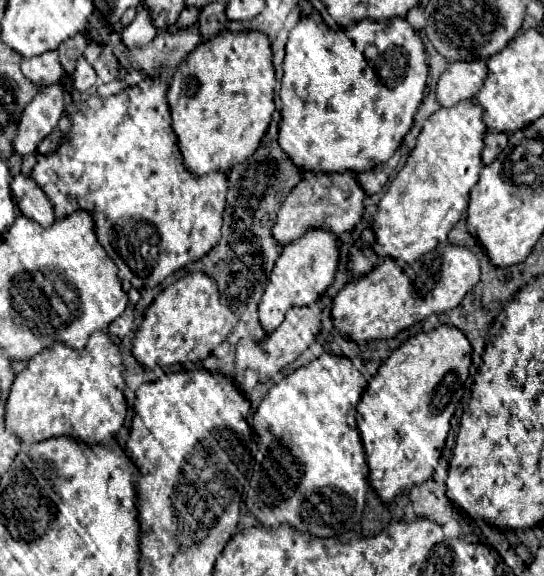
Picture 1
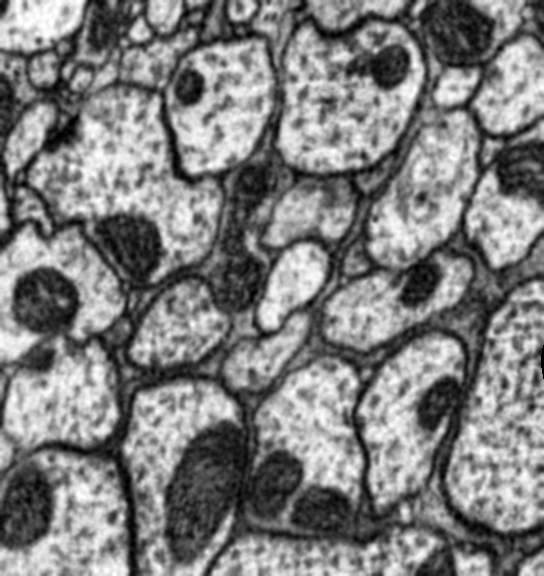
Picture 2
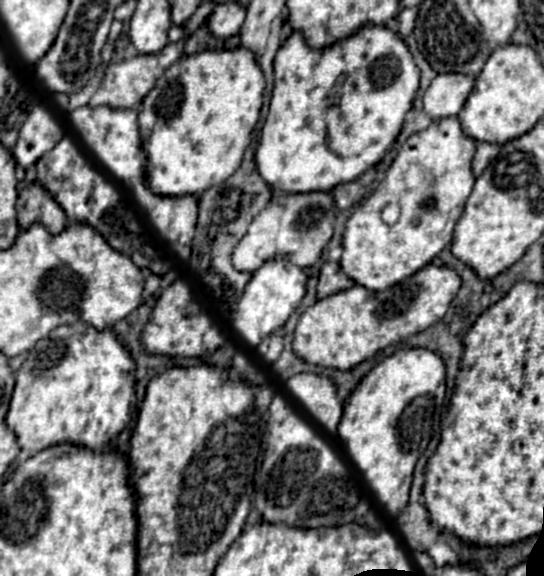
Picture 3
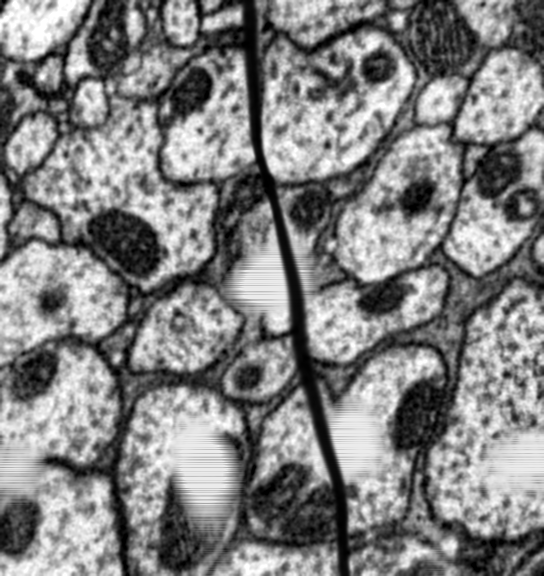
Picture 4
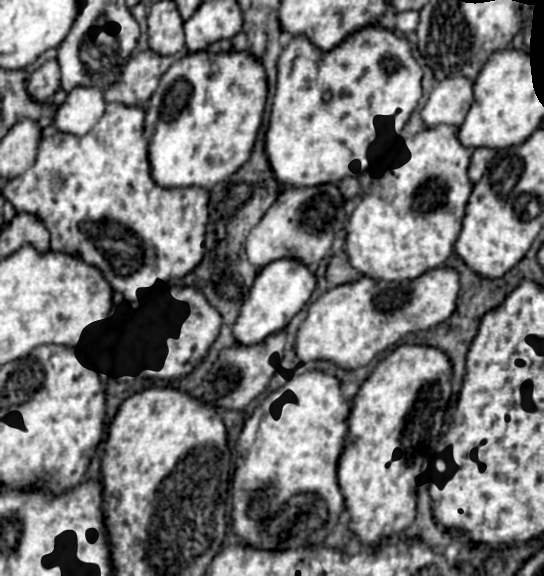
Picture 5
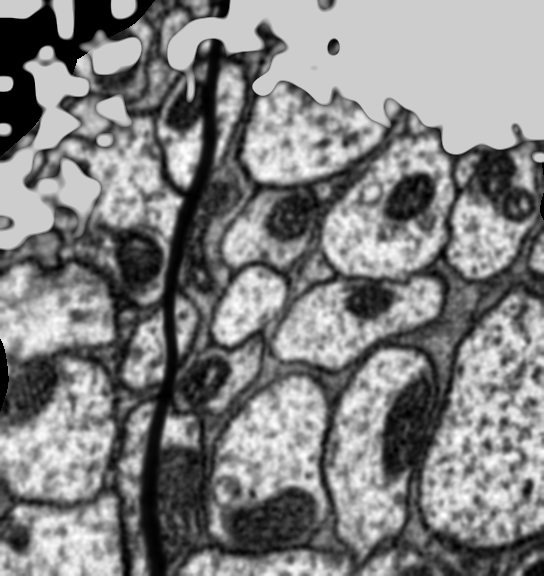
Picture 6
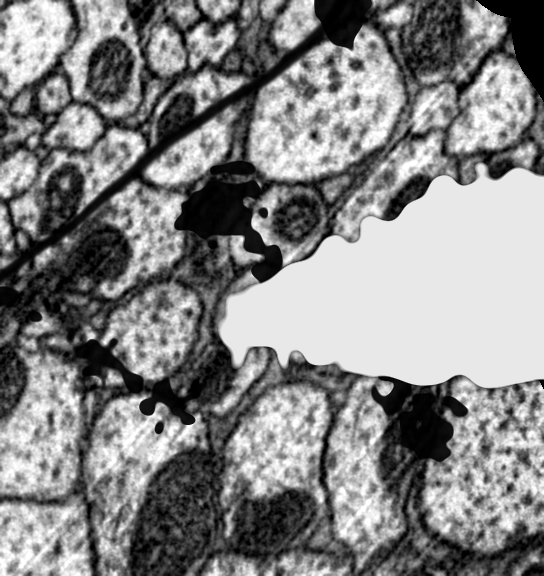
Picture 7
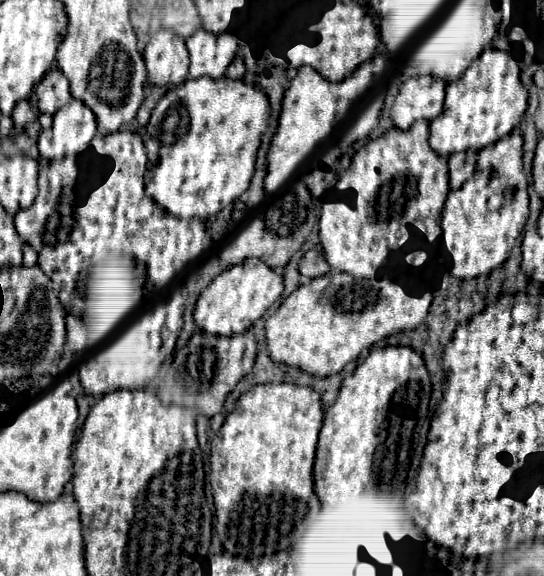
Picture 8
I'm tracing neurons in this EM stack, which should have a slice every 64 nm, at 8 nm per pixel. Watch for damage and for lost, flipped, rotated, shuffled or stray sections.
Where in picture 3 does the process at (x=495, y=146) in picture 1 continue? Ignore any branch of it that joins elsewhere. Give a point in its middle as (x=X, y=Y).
(x=485, y=153)

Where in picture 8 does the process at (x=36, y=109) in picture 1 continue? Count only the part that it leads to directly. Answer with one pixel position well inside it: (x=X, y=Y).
(x=17, y=181)

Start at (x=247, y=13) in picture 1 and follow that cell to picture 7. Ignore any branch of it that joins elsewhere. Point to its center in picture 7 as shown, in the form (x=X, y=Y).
(x=207, y=42)

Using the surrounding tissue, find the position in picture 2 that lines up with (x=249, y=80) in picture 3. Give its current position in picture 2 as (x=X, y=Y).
(x=260, y=72)

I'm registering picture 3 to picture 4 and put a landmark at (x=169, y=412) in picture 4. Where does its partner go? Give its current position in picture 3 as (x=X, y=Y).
(x=175, y=399)

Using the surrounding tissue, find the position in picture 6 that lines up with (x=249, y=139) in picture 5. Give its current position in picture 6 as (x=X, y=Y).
(x=229, y=137)

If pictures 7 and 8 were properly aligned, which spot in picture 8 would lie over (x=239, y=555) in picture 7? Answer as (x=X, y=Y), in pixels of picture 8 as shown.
(x=238, y=554)

